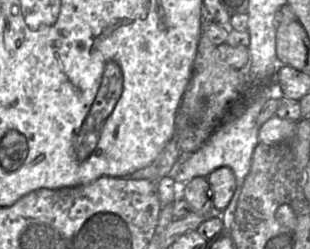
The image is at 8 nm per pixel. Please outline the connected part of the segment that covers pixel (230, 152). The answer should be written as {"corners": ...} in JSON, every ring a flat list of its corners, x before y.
{"corners":[[267,97,258,98,255,102,247,106,241,114,224,121,198,151,192,154,181,153,180,160,173,167,170,174,157,181,161,208,166,204,174,203,178,198,183,198,180,196,180,186,192,178,198,176,208,177,211,172,219,167,229,167,236,178,236,189,228,206,218,214,220,214,223,220,223,228,232,228,238,198,244,180,251,168,254,149,259,143,258,133,260,126,257,124,257,118,266,99]]}

